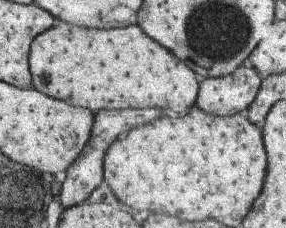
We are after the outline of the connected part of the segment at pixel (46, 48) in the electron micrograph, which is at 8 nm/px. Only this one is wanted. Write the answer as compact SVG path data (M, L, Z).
M65 21L56 22L32 41L29 66L32 85L38 91L64 100L66 103L89 109L93 113L102 110L158 108L168 114L183 116L196 103L196 93L198 93L195 71L168 51L163 44L156 43L156 40L137 24L122 28L90 29Z

